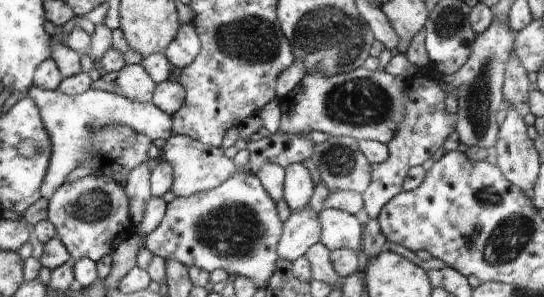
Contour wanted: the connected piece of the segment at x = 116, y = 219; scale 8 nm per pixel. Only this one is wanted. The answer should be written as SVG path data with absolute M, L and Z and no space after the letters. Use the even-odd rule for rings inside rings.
M89 173L73 182L64 182L48 200L47 219L56 228L56 236L61 239L69 251L71 260L91 259L99 262L103 256L112 256L113 250L125 240L136 234L133 218L129 218L130 200L127 200L123 188L112 178L105 178L99 173Z

